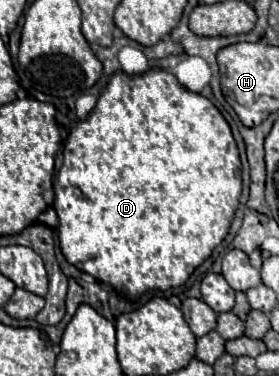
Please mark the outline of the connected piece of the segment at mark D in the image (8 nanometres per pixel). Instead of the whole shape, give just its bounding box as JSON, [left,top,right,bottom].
[54,70,242,300]

